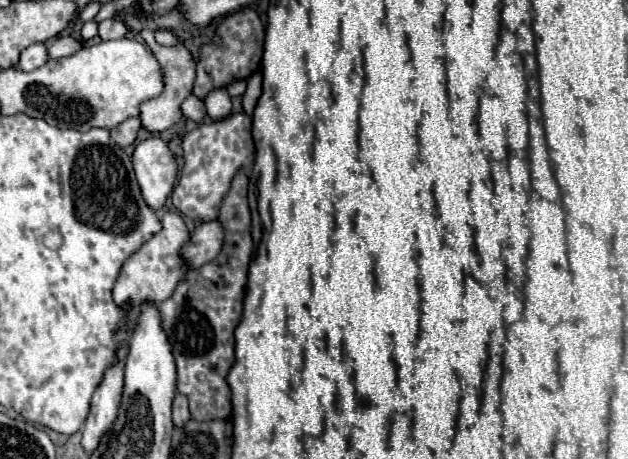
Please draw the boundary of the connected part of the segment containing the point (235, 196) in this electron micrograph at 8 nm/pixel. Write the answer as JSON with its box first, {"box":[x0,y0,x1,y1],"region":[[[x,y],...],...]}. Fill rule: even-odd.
{"box":[159,170,253,420],"region":[[[239,170],[221,204],[219,220],[225,228],[225,244],[221,254],[213,262],[189,272],[187,280],[181,282],[159,306],[163,330],[169,336],[177,362],[177,390],[189,398],[189,410],[195,420],[221,420],[231,416],[231,390],[227,384],[227,374],[235,364],[233,332],[243,316],[247,270],[253,256],[247,184],[247,172]]]}

